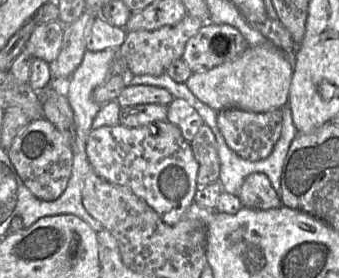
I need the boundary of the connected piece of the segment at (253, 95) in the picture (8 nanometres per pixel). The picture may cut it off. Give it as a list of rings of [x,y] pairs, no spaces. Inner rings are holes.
[[[270,41],[249,46],[240,56],[208,70],[193,72],[185,82],[190,91],[215,111],[238,108],[250,112],[280,109],[288,103],[292,59]]]

